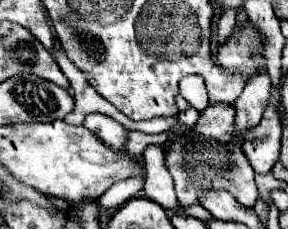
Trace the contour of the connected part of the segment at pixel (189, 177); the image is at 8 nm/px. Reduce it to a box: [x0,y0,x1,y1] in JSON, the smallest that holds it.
[166,103,258,207]

